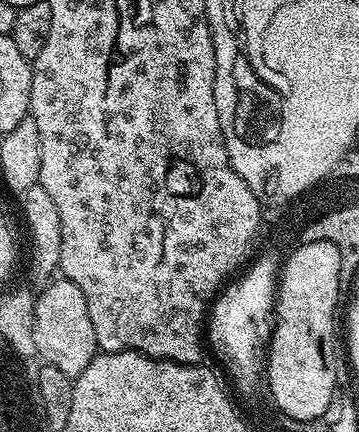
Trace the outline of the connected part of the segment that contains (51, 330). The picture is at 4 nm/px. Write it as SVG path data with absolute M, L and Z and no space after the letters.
M60 276L55 280L49 281L43 287L41 294L35 295L34 301L34 348L39 357L44 357L43 361L47 365L58 368L58 372L69 376L75 376L86 368L86 364L95 357L98 347L94 336L94 324L90 324L90 312L86 308L86 296L82 296L82 288L74 284L69 278Z

